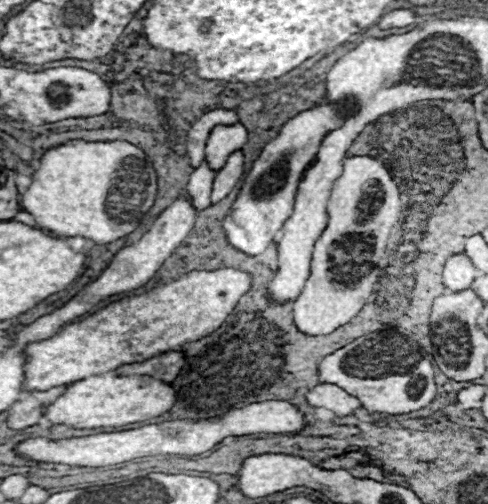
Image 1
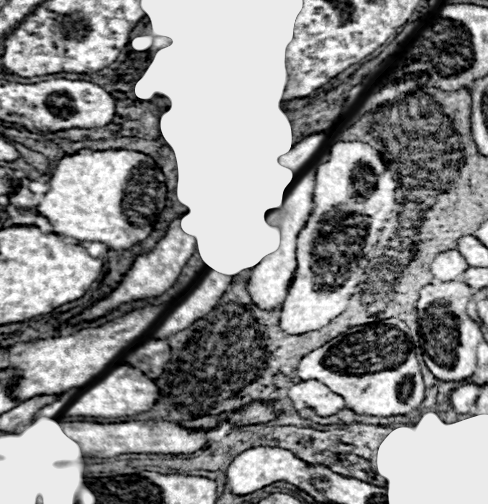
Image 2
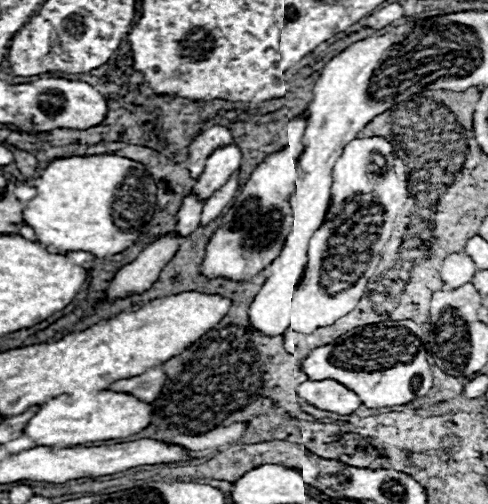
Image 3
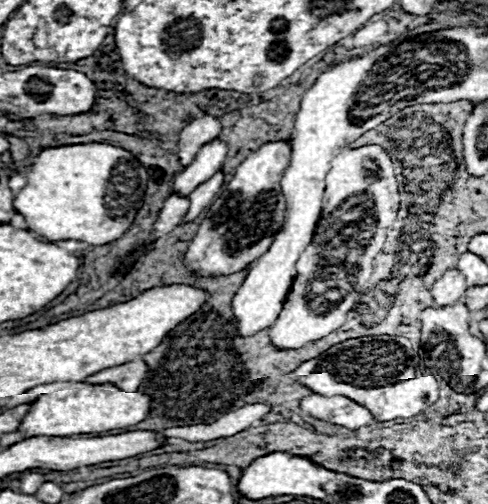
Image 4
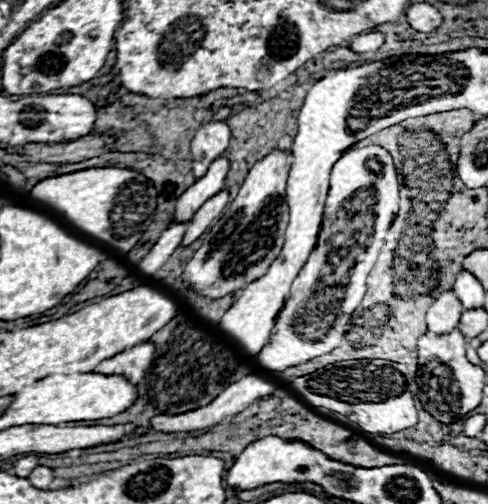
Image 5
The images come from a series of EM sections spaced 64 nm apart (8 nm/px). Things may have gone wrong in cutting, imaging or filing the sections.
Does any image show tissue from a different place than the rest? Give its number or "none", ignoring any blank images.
none

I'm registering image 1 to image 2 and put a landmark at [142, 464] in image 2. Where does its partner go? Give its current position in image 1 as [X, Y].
[148, 465]

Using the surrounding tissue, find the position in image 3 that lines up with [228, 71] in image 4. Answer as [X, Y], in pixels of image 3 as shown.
[237, 83]

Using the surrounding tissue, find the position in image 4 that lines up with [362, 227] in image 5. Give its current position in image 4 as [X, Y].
[364, 217]

